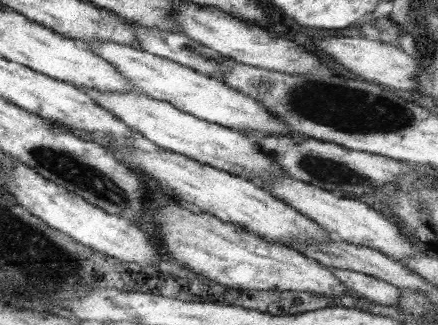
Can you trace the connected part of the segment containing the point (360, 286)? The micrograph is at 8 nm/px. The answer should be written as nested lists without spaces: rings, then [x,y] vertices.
[[[330,267],[330,270],[342,285],[356,294],[357,298],[367,298],[372,302],[388,306],[400,302],[399,288],[384,280],[350,269]]]

